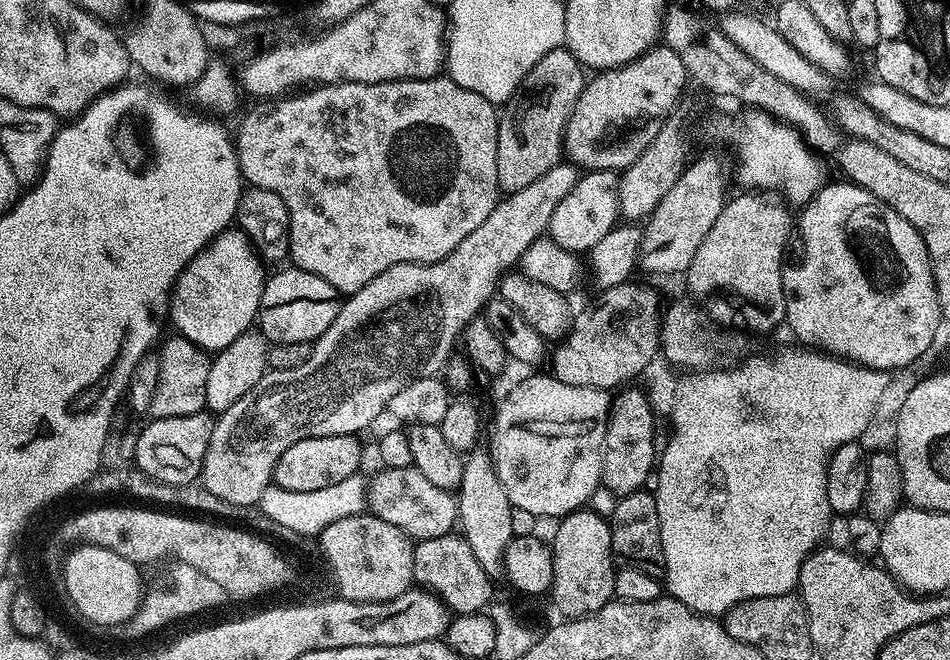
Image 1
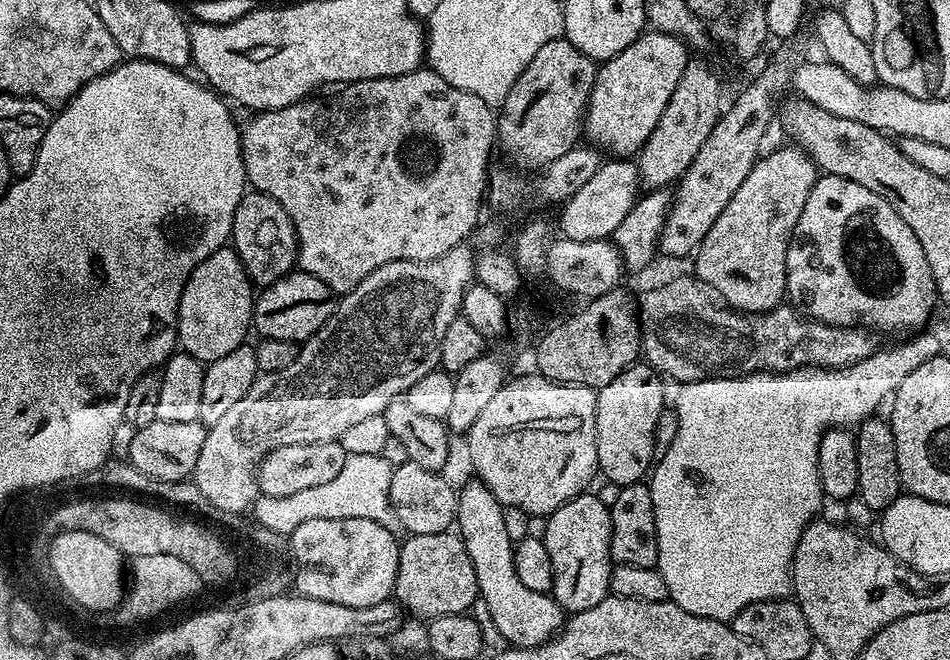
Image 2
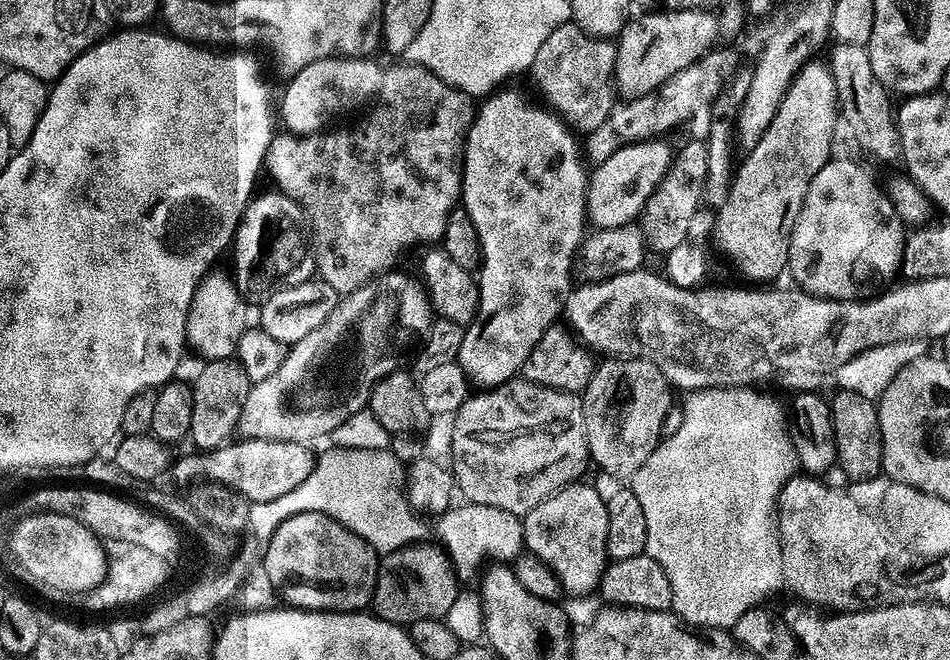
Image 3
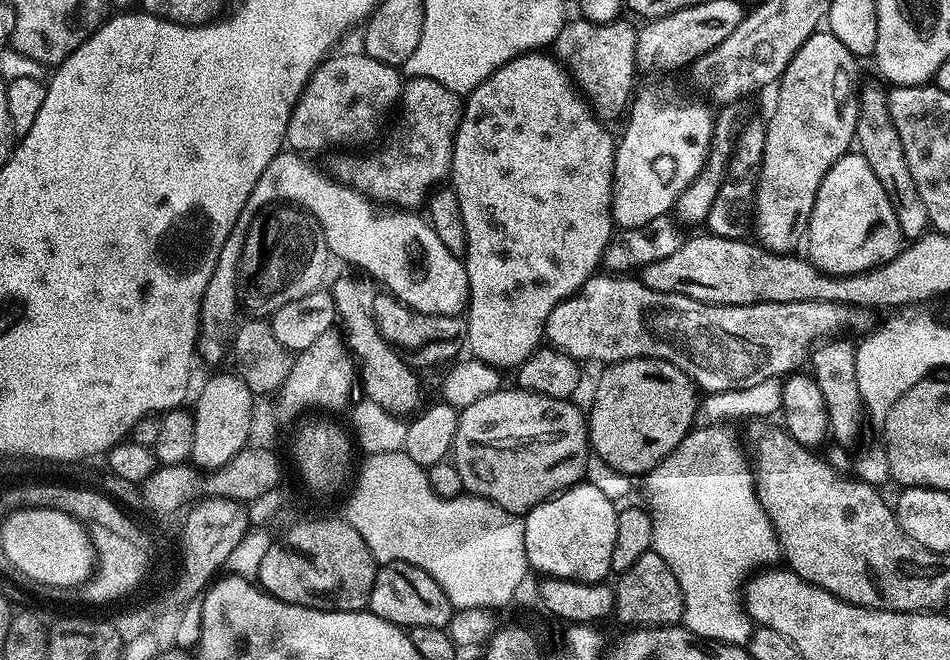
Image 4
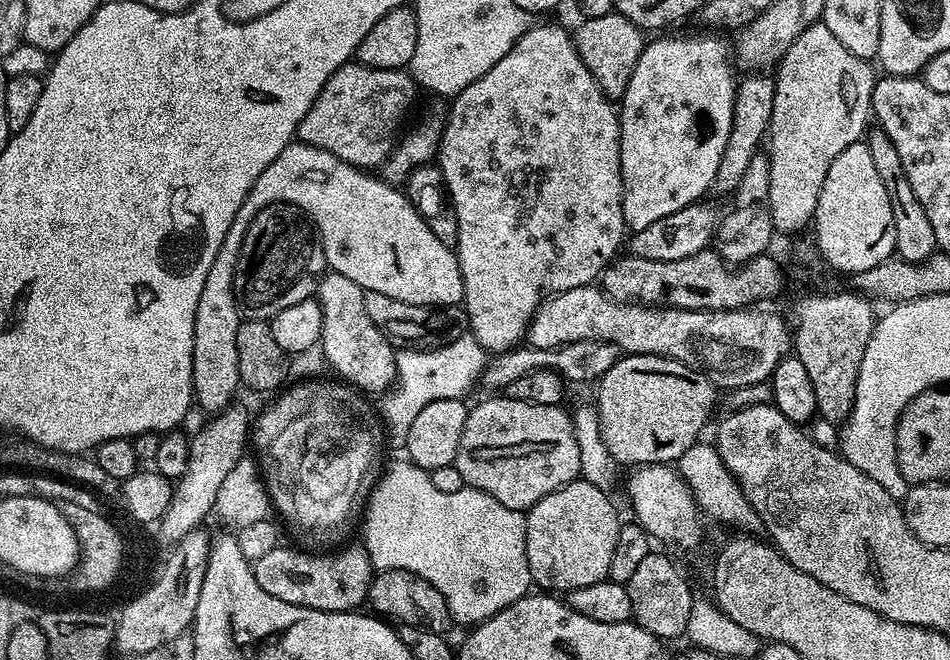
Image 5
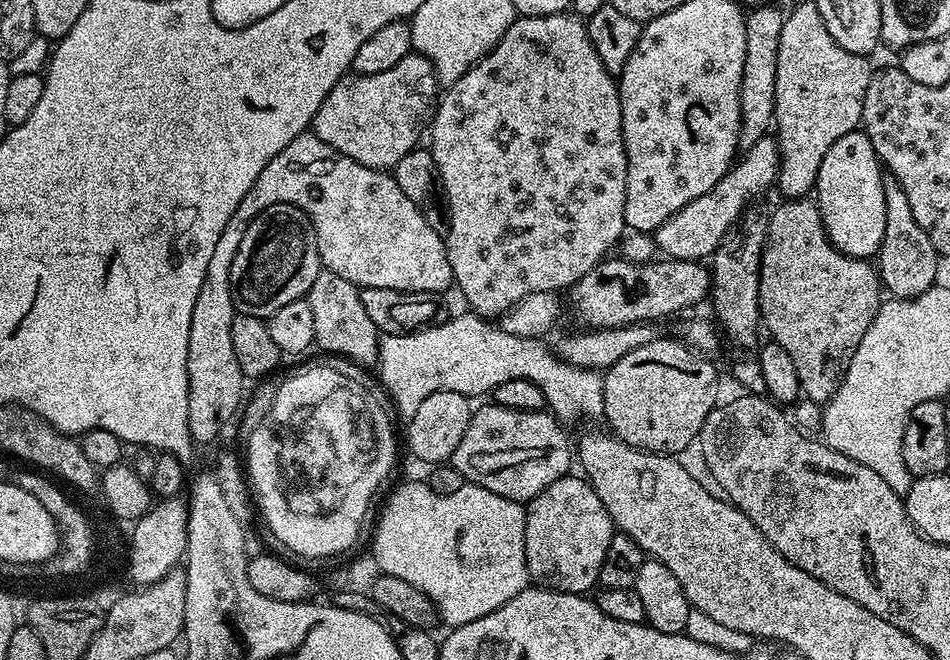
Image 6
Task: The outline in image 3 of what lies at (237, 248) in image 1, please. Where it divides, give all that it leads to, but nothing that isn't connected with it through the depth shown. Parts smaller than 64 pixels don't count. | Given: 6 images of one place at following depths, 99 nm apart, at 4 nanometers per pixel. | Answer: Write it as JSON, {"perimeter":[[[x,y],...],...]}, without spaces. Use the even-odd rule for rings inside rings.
{"perimeter":[[[211,272],[195,288],[190,310],[187,312],[187,345],[205,361],[231,359],[236,353],[241,336],[248,327],[247,301],[228,275]]]}

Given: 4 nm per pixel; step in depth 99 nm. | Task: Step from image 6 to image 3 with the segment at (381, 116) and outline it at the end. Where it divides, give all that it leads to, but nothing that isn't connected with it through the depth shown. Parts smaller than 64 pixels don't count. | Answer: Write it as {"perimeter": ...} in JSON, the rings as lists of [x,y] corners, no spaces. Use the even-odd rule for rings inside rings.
{"perimeter":[[[330,56],[304,66],[285,83],[288,85],[280,96],[278,116],[279,119],[280,116],[284,119],[283,127],[294,136],[309,136],[311,132],[321,131],[327,125],[324,124],[327,120],[332,120],[351,108],[363,109],[382,86],[384,68],[373,62],[370,58]]]}

